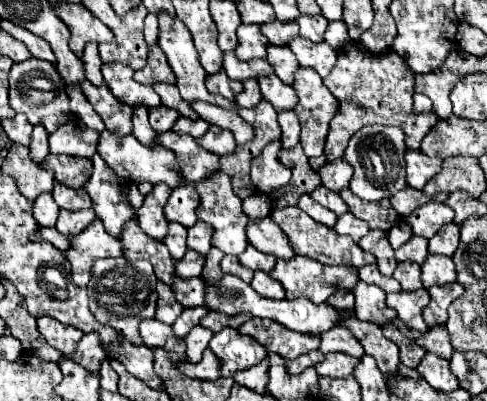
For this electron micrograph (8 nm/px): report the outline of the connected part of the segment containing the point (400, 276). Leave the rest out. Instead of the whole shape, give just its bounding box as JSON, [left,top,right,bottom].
[393,260,423,290]

